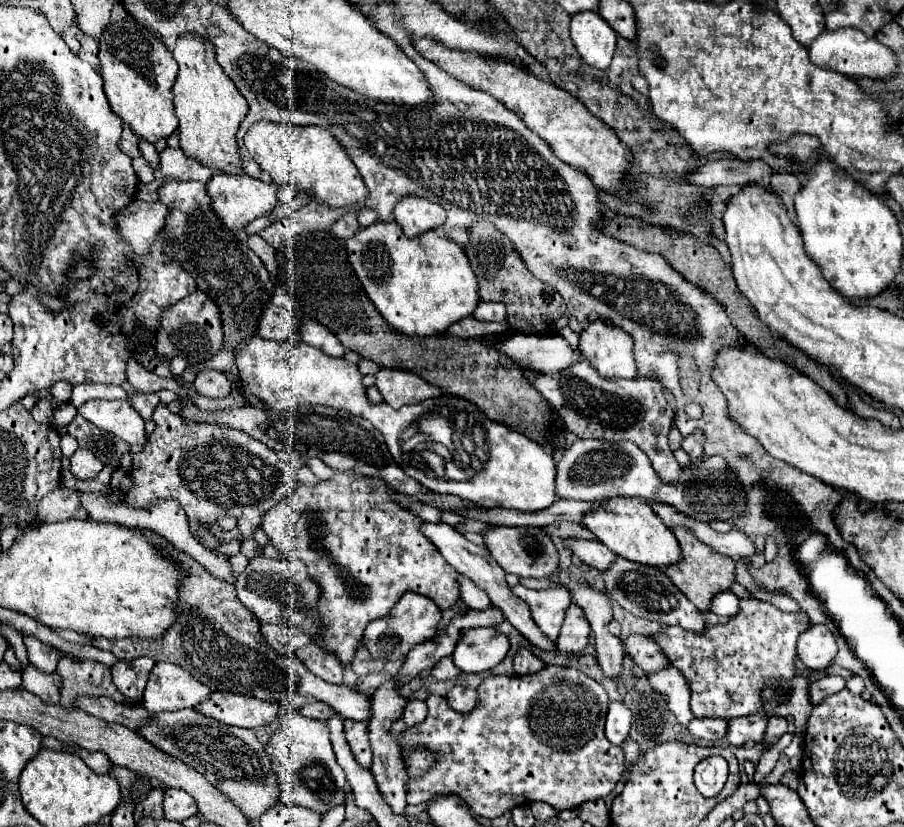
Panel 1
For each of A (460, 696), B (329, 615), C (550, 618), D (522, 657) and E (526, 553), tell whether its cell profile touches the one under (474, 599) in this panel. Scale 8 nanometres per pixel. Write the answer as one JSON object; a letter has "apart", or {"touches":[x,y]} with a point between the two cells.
{"A":"apart","B":{"touches":[459,587]},"C":"apart","D":"apart","E":"apart"}

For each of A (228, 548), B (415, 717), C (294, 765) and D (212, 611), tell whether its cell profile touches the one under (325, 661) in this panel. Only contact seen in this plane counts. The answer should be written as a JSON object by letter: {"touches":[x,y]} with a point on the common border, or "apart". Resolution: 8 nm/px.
{"A":"apart","B":"apart","C":"apart","D":{"touches":[314,673]}}

